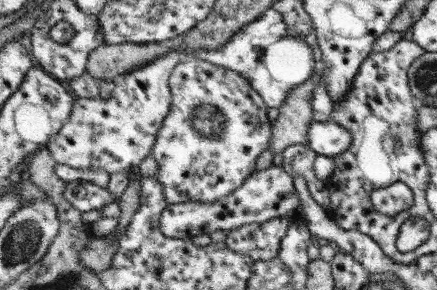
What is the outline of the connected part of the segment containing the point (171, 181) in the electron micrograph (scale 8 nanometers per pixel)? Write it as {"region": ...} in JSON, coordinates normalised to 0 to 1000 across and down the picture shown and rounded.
{"region":[[[426,200],[423,210],[400,228],[391,266],[394,303],[394,376],[382,407],[378,407],[375,434],[368,438],[366,466],[359,472],[357,503],[350,507],[348,538],[362,566],[357,617],[366,617],[378,641],[378,686],[391,707],[410,700],[497,700],[506,686],[522,683],[533,672],[533,659],[542,659],[579,600],[588,590],[588,548],[611,521],[616,493],[620,493],[620,445],[625,417],[616,417],[611,403],[613,359],[606,355],[604,331],[588,321],[577,286],[549,248],[533,245],[519,231],[506,231],[497,221],[469,210],[460,200]]]}

